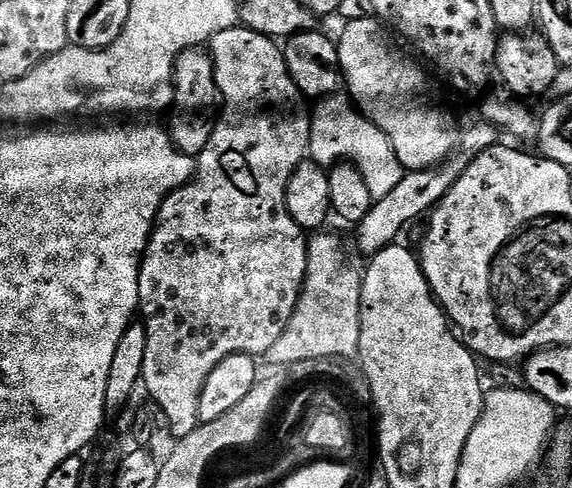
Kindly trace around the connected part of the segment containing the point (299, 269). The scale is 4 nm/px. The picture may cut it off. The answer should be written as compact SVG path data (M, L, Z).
M239 24L227 30L221 30L215 38L211 38L208 43L208 53L214 60L220 98L224 103L221 107L222 119L219 122L217 119L212 130L212 137L208 140L208 148L204 148L204 152L196 159L194 177L178 190L173 190L164 200L158 218L154 221L154 230L150 233L150 243L146 245L146 254L142 257L142 267L138 277L140 318L148 336L148 348L144 348L144 372L141 385L144 390L146 386L151 400L162 409L162 414L166 417L166 426L174 433L175 439L188 436L200 424L200 392L204 392L204 380L208 380L212 368L216 368L216 364L220 364L224 356L233 354L265 356L272 348L272 344L280 340L284 328L288 328L288 320L292 320L294 310L298 307L298 298L306 285L306 265L308 264L307 235L289 214L286 193L290 177L308 158L311 115L302 111L304 102L288 72L283 47L275 39Z

